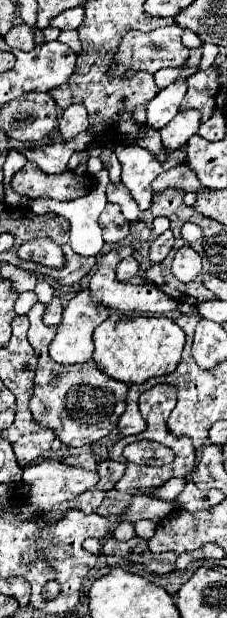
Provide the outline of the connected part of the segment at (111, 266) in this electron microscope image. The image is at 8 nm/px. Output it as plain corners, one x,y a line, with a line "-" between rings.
122,245
122,247
112,249
110,253
102,255
100,265
96,267
96,273
92,275
92,279
90,279
90,283
88,283
88,289
90,289
92,297
94,297
94,301
98,301
100,305
104,305
104,307
108,307
108,309
114,309
114,311
142,311
142,313
156,313
156,315
174,311
178,303
176,303
174,299
170,299
166,293
162,293
155,285
132,285
132,283
120,283
120,281
116,281
116,265
118,265
124,257
130,257
132,253
134,253
132,247

